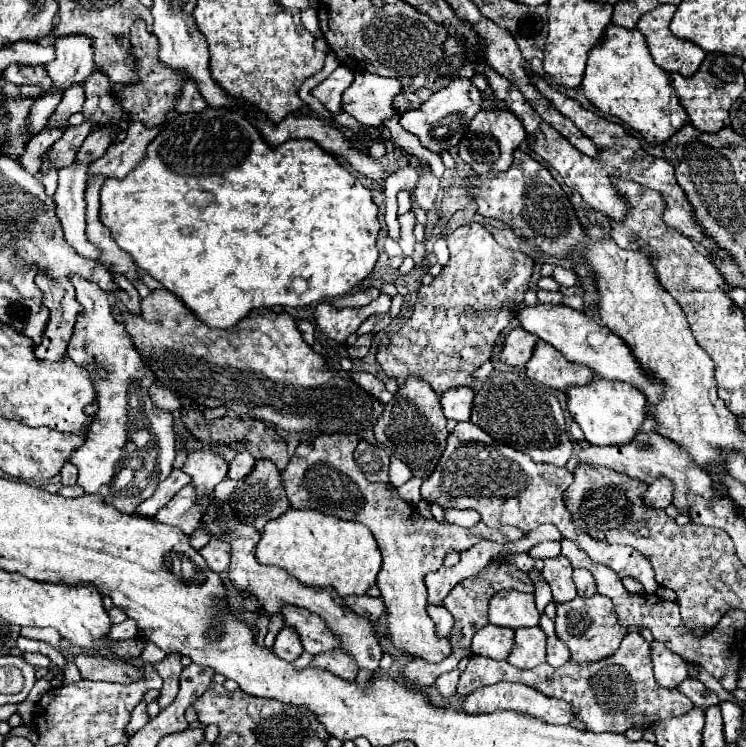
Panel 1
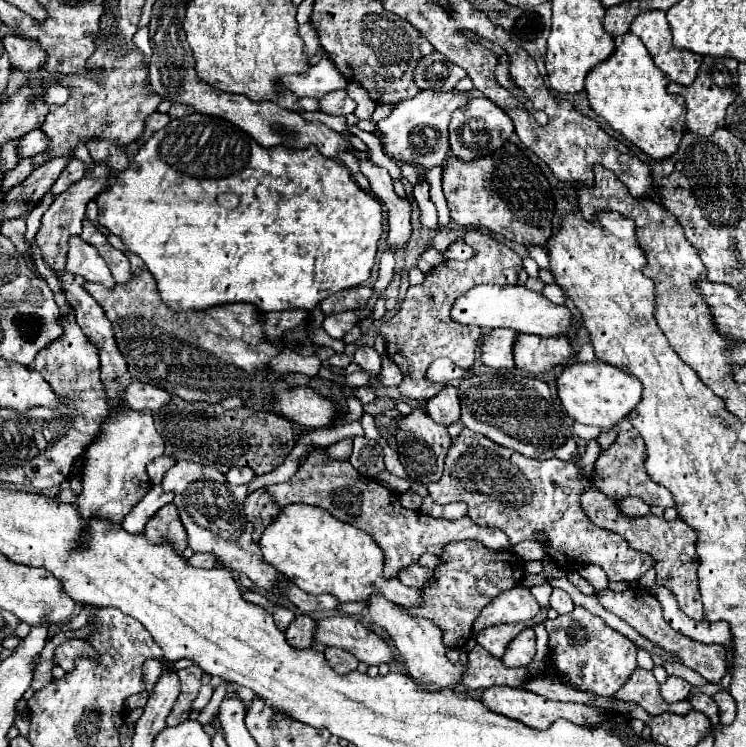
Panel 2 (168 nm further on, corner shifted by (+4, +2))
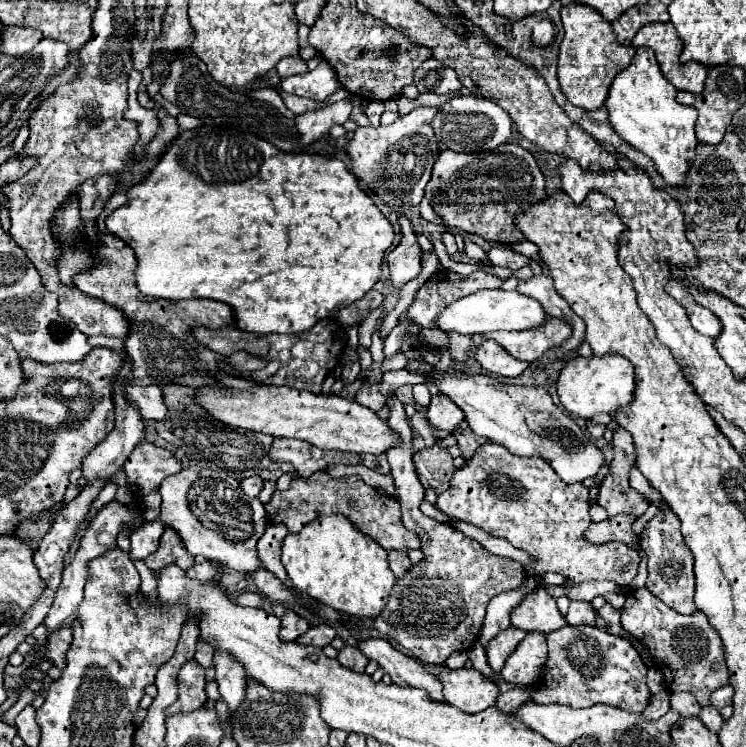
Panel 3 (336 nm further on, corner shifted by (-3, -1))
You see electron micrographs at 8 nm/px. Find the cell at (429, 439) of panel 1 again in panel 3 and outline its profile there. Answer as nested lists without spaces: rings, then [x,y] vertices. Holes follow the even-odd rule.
[[[439,446],[425,448],[423,452],[413,456],[413,464],[417,468],[423,488],[433,490],[437,496],[449,488],[455,468],[453,468],[453,458],[447,454],[447,450]]]

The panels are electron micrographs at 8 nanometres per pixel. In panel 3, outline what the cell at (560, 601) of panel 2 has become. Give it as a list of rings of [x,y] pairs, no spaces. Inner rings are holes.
[[[571,602],[565,618],[567,618],[569,626],[581,626],[581,624],[595,626],[595,610],[587,602]]]

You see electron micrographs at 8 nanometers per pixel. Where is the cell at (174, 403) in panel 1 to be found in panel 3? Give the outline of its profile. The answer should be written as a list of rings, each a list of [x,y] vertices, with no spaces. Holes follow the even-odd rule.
[[[155,384],[149,386],[129,386],[125,388],[125,398],[137,408],[141,418],[161,420],[167,414],[161,388]]]

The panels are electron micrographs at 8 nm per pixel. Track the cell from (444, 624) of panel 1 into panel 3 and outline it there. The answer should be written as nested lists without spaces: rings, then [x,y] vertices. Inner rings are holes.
[[[321,516],[313,520],[313,524],[307,524],[299,534],[287,534],[283,542],[281,562],[285,564],[285,570],[299,592],[307,592],[319,602],[355,618],[377,616],[385,608],[389,592],[395,584],[395,576],[387,564],[387,550],[357,532],[357,528],[353,528],[345,516]]]

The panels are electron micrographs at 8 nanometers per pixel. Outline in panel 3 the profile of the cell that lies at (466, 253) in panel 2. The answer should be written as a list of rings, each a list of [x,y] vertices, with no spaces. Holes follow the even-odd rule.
[[[499,246],[491,248],[491,250],[487,252],[487,256],[489,256],[489,260],[491,260],[495,266],[507,266],[507,268],[511,268],[513,272],[519,270],[519,268],[523,268],[523,266],[527,266],[527,264],[531,262],[527,256],[519,256],[519,254],[515,254],[515,252],[509,252],[507,248],[499,248]]]

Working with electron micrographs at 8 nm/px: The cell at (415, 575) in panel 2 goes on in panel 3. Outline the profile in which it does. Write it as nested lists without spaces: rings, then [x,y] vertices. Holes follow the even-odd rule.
[[[389,550],[387,562],[389,562],[389,568],[393,570],[393,574],[397,578],[401,578],[411,568],[411,560],[407,558],[407,554],[403,550]]]

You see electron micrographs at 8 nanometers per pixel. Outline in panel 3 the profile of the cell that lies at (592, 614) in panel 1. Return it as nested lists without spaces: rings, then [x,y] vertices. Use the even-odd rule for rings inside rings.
[[[565,626],[547,634],[549,660],[539,694],[533,694],[535,704],[563,704],[569,708],[587,708],[607,704],[627,712],[643,712],[651,700],[645,684],[647,668],[639,652],[613,634],[597,626]]]

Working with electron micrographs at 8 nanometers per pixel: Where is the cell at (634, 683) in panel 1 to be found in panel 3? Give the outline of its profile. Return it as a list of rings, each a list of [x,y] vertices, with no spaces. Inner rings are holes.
[[[527,576],[527,580],[521,582],[521,588],[509,590],[509,592],[501,592],[497,594],[489,604],[487,604],[487,616],[483,622],[483,630],[481,630],[481,644],[485,646],[493,636],[497,636],[497,632],[501,632],[503,628],[511,626],[511,610],[515,606],[519,606],[523,602],[523,598],[533,592],[533,588],[537,586],[535,578]]]

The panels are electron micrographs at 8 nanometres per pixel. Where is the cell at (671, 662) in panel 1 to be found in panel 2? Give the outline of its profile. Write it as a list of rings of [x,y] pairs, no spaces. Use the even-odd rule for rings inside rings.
[[[668,677],[664,683],[660,683],[660,695],[668,703],[686,699],[690,695],[690,689],[692,689],[692,685],[688,681],[684,681],[682,677]]]

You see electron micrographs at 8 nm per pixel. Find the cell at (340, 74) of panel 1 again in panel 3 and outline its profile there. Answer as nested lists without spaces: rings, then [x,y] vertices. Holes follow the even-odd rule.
[[[321,62],[311,72],[295,74],[295,76],[281,80],[281,88],[285,92],[295,94],[295,96],[305,96],[305,98],[311,98],[317,102],[323,102],[329,94],[333,94],[337,90],[337,86],[339,86],[337,76],[335,76],[333,68],[329,68],[327,62]]]

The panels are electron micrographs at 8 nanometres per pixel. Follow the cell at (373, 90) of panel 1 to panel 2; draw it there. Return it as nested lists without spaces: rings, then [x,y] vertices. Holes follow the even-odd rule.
[[[334,91],[324,99],[320,99],[320,111],[330,115],[348,115],[348,113],[354,113],[354,109],[356,109],[356,103],[348,99],[344,91]]]

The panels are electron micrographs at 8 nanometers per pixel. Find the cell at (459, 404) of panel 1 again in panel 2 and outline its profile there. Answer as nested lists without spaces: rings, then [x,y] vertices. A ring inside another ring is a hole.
[[[448,385],[442,389],[438,395],[426,401],[426,411],[428,415],[438,423],[438,425],[452,425],[460,421],[460,399],[458,399],[458,389],[454,385]]]

